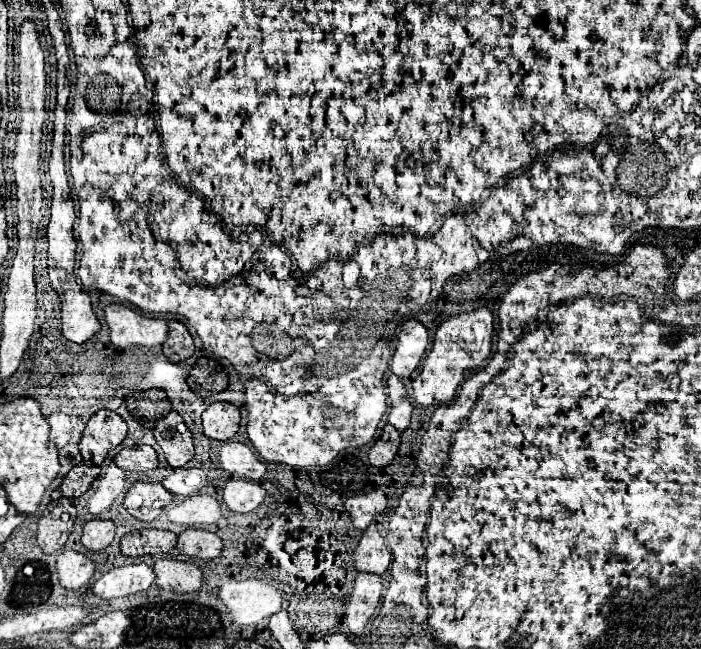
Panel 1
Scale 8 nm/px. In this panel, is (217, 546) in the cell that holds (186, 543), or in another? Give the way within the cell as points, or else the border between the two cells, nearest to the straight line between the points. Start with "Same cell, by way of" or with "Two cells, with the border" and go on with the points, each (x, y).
Same cell, by way of (189, 542)

